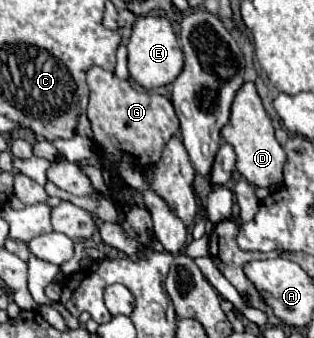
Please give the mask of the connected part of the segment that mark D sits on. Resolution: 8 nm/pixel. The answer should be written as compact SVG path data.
M245 82L239 88L239 92L233 100L233 106L231 106L231 118L223 126L221 136L223 136L225 142L229 142L235 148L235 152L237 152L237 172L247 182L251 182L253 186L259 186L259 188L269 188L269 186L281 184L283 164L287 162L287 154L275 138L271 118L267 116L253 82Z

